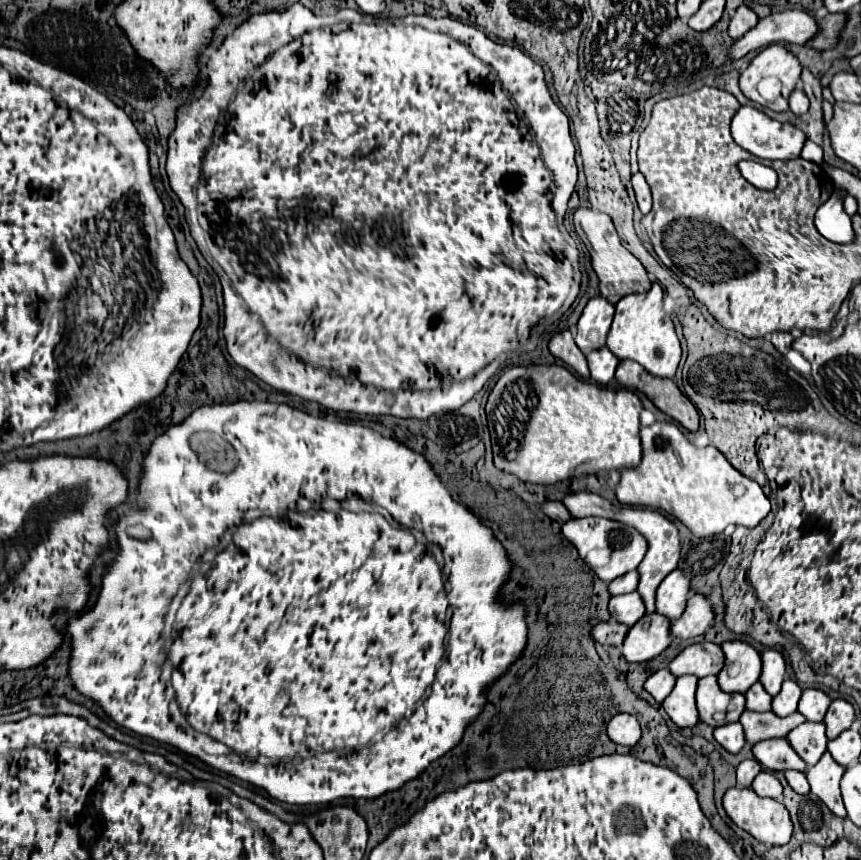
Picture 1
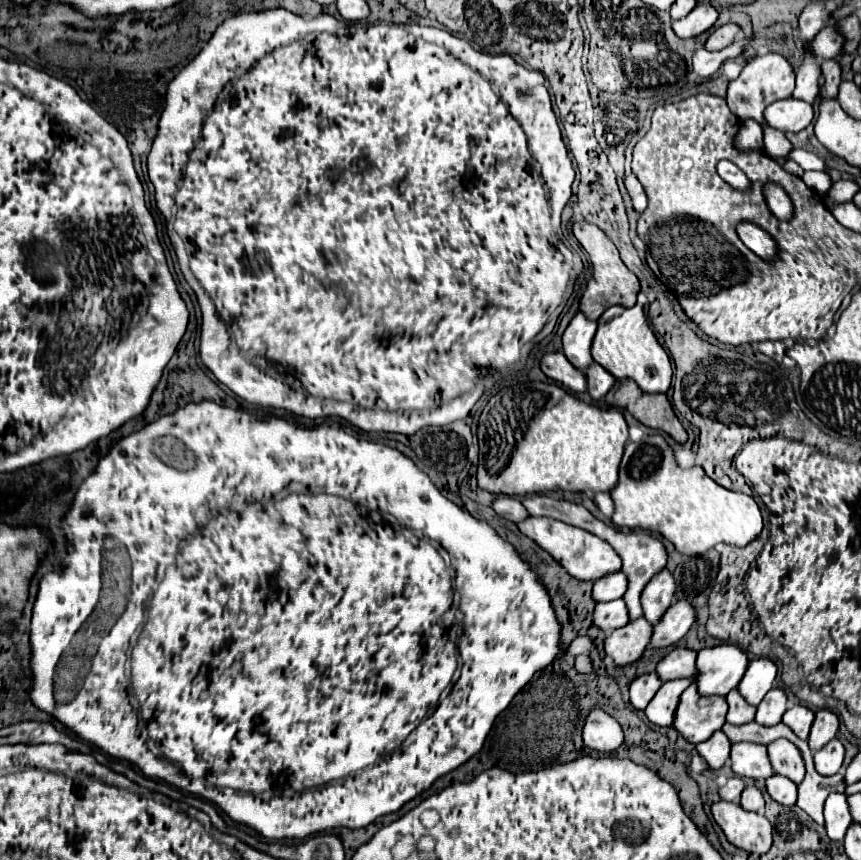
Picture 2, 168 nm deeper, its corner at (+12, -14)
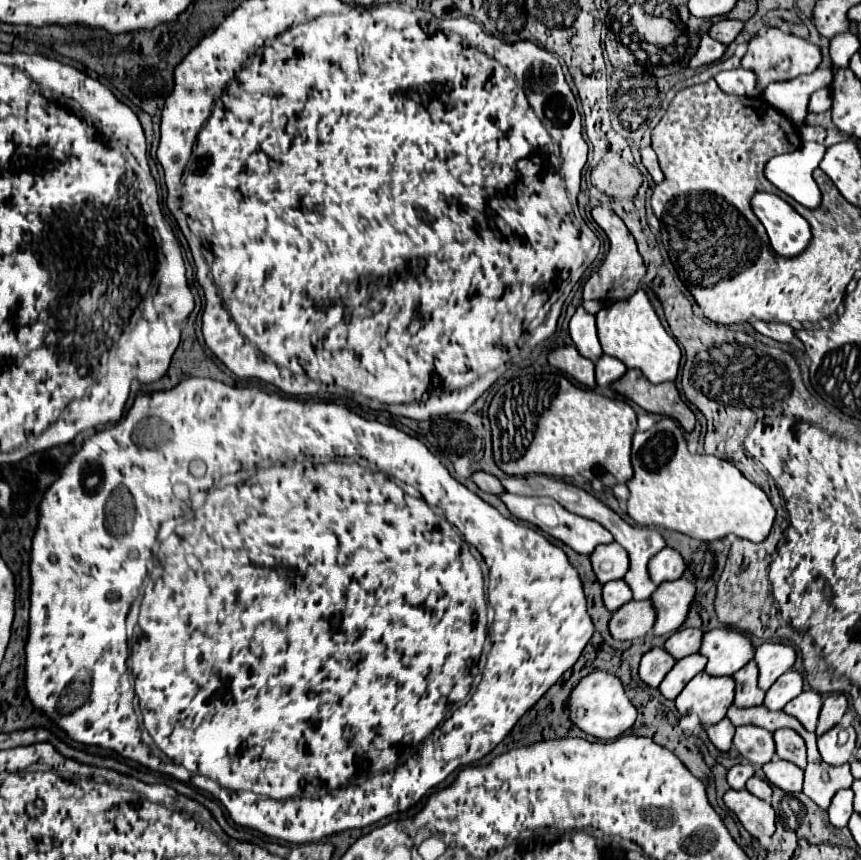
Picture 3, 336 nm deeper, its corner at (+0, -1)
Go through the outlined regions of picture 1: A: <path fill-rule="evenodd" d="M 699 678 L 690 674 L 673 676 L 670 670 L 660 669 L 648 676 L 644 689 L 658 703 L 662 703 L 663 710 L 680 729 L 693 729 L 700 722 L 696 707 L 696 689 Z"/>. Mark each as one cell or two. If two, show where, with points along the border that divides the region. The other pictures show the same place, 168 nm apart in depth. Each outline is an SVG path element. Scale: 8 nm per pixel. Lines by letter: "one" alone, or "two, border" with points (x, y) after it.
A: two, border (676, 677), (670, 692), (662, 703)

